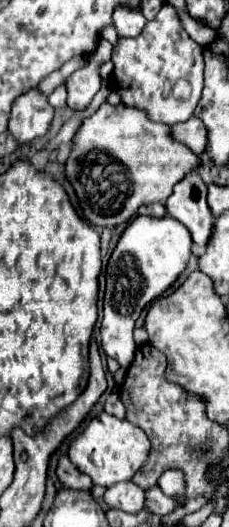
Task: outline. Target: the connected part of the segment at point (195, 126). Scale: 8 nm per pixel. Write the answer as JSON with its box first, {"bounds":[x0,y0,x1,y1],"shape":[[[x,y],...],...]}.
{"bounds":[170,116,206,156],"shape":[[[196,116],[188,118],[186,122],[178,122],[178,124],[170,126],[170,136],[176,142],[188,146],[196,156],[200,156],[204,152],[206,132],[204,132],[204,124],[200,124],[200,118],[196,118]]]}

